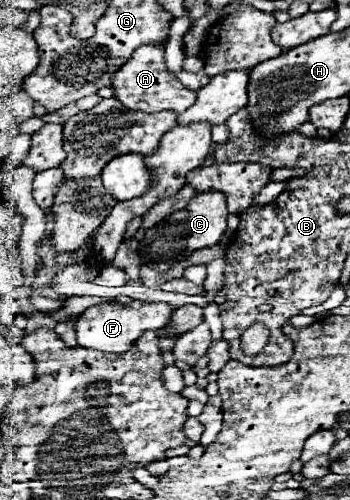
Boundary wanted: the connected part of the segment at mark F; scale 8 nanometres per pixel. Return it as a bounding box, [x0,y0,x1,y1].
[75,300,173,352]

